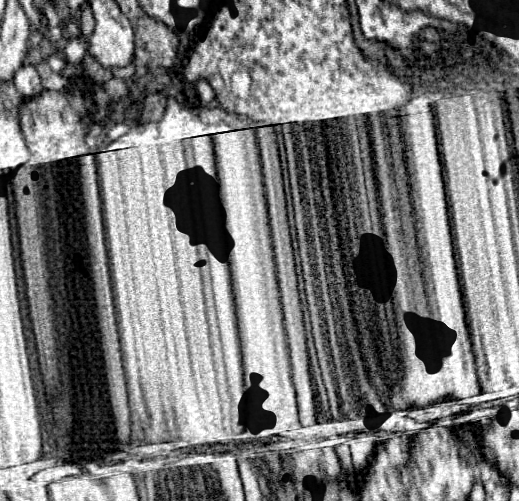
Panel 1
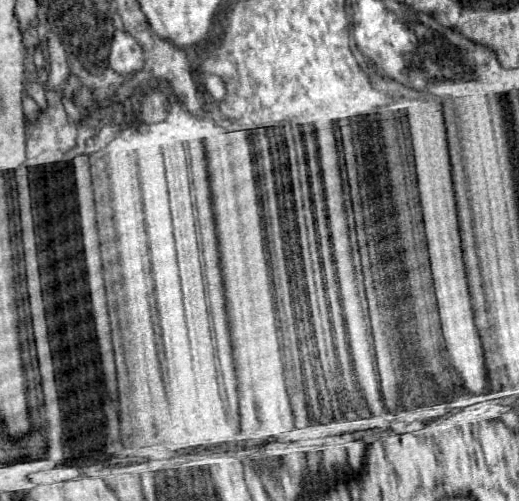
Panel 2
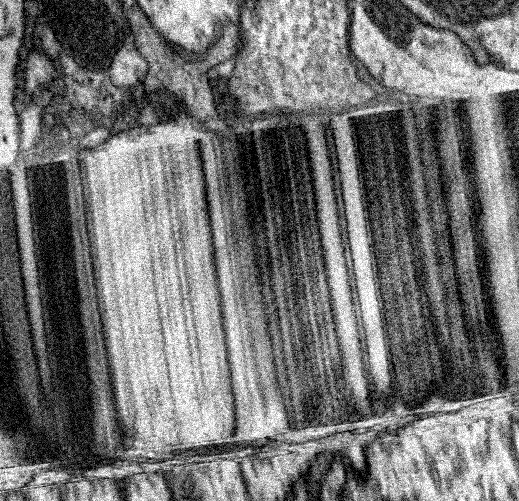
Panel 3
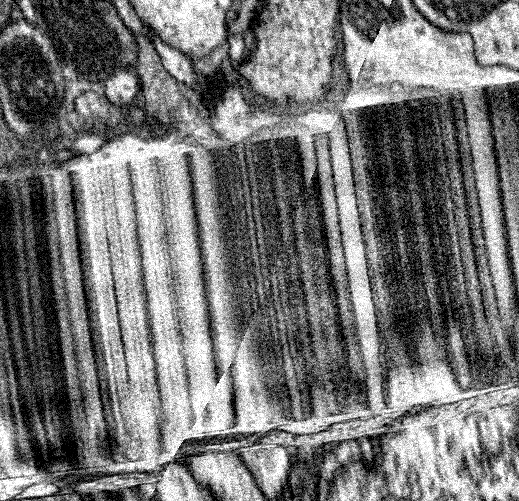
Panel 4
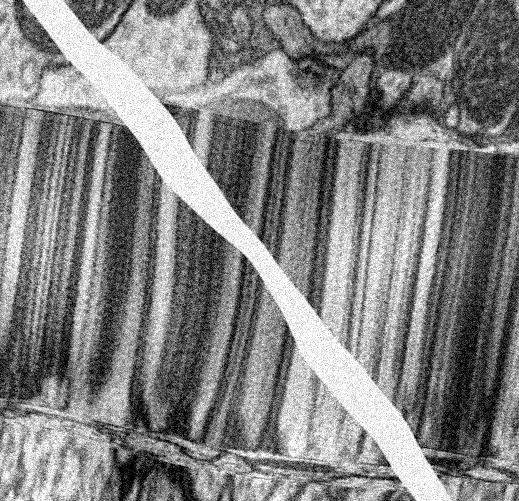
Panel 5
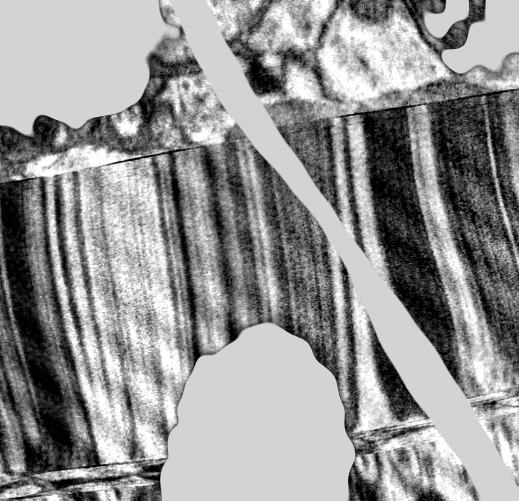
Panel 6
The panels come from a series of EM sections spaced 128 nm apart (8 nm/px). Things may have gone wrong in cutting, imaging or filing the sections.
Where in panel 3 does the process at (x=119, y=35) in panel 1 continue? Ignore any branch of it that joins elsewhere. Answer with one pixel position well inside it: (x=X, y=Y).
(x=127, y=68)

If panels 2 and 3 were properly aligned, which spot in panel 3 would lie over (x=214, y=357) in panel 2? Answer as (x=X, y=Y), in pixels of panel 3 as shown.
(x=214, y=357)

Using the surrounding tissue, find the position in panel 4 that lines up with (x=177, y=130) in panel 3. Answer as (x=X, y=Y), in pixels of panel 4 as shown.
(x=171, y=141)

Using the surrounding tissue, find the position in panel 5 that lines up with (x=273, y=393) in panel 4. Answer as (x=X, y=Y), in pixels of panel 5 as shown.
(x=236, y=416)

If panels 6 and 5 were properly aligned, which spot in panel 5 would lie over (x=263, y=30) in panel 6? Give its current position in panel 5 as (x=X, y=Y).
(x=279, y=32)

